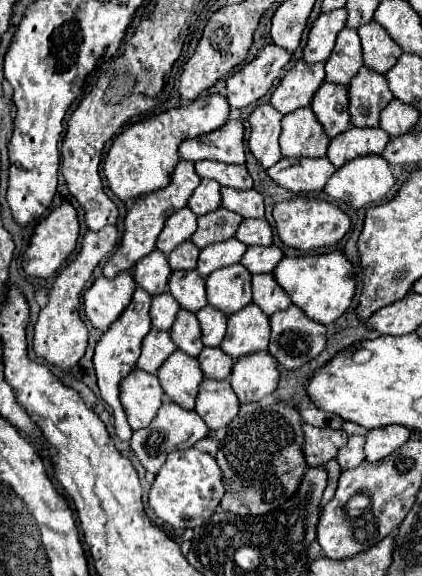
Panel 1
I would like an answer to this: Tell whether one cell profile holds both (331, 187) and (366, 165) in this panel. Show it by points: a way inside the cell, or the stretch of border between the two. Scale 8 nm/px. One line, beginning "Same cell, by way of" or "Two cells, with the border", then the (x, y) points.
Same cell, by way of (344, 180)

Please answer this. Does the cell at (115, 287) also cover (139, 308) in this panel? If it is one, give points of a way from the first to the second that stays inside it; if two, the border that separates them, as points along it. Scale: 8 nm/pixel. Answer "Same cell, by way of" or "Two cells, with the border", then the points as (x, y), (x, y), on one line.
Two cells, with the border (101, 334), (105, 333), (109, 326), (123, 313), (123, 310), (129, 306), (133, 294), (138, 287)

